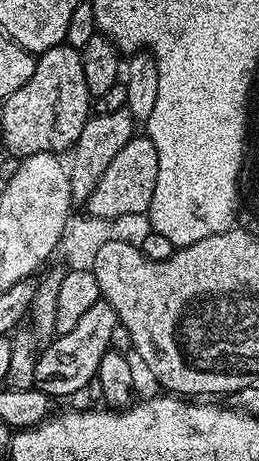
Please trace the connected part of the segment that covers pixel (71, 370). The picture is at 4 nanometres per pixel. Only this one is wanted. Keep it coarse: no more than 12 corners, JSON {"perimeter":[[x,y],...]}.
{"perimeter":[[98,301],[39,351],[35,387],[59,400],[98,372],[117,324]]}

